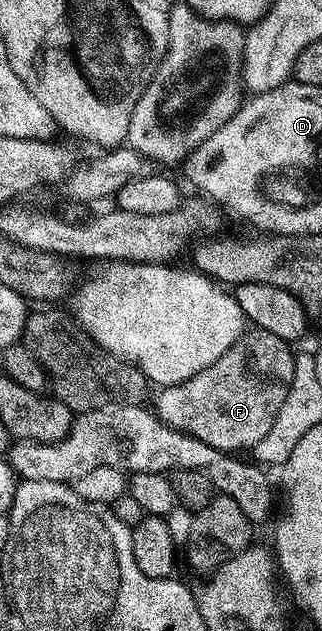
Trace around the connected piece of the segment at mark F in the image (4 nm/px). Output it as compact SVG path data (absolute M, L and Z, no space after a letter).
M258 331L255 339L246 347L246 355L242 349L225 355L216 366L201 371L191 377L188 383L178 383L174 387L165 388L162 394L162 411L160 418L167 427L175 427L188 435L196 436L200 441L212 445L227 453L246 453L272 429L277 413L284 403L289 391L289 383L293 379L295 352L290 352L291 344L287 340L268 331Z

